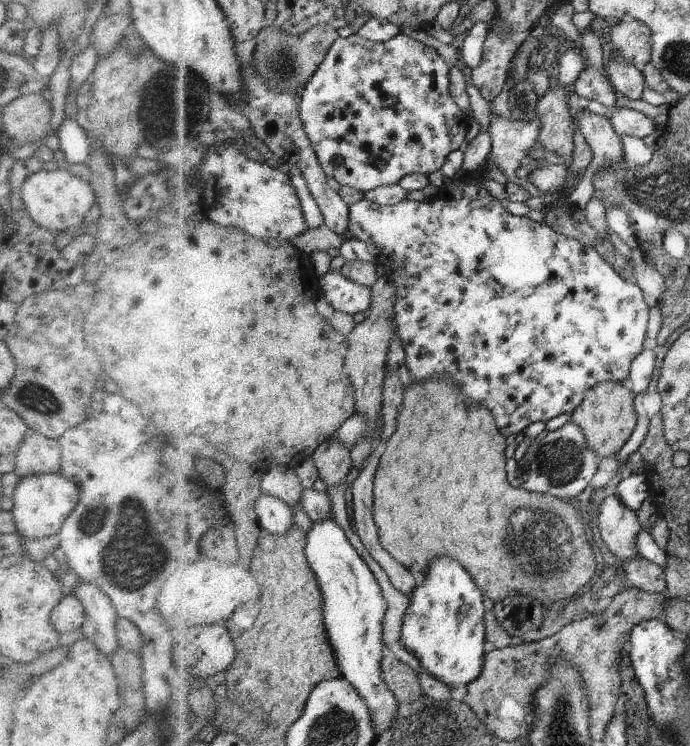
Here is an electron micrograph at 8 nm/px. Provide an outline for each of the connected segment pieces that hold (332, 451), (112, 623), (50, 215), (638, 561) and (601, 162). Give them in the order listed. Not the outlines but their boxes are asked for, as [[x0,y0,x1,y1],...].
[[313,435,355,488],[73,582,120,661],[21,166,97,233],[619,556,667,593],[579,110,624,178]]

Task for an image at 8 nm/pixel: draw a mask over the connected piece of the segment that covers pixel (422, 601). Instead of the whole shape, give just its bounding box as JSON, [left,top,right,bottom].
[403,558,486,689]

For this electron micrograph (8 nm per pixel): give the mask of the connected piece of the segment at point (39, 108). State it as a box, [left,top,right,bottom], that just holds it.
[1,92,52,144]

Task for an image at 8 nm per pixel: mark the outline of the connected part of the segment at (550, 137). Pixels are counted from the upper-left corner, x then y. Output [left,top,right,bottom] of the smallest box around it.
[535,87,574,168]

